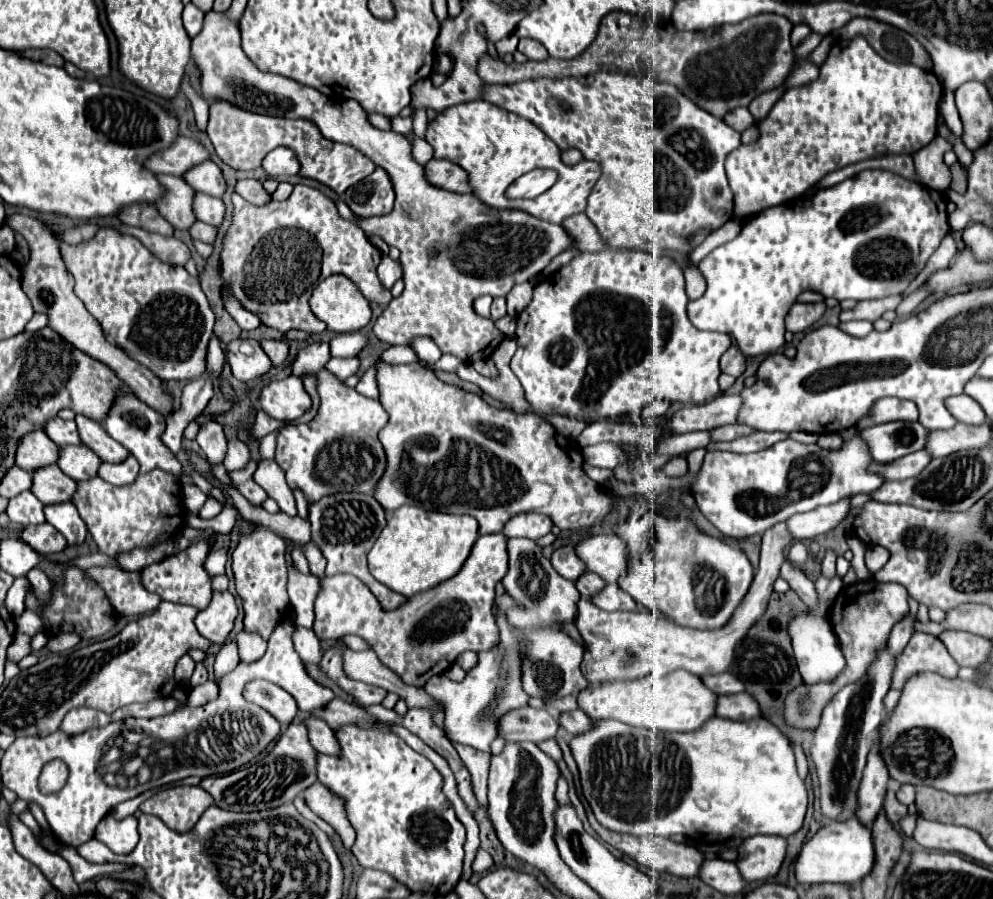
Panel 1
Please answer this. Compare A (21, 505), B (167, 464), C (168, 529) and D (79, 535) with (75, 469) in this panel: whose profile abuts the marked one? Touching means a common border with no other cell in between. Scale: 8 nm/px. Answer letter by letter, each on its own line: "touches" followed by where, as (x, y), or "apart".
A: apart
B: apart
C: touches (89, 479)
D: apart

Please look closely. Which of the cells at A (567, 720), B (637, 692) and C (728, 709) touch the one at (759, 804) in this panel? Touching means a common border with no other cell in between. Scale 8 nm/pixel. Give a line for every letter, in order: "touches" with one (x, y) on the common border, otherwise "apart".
A: touches (585, 731)
B: touches (616, 720)
C: touches (737, 720)

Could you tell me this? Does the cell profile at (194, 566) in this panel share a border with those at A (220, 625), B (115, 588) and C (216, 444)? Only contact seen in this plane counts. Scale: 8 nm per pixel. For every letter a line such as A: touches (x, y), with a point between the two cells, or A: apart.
A: touches (209, 602)
B: touches (147, 588)
C: apart

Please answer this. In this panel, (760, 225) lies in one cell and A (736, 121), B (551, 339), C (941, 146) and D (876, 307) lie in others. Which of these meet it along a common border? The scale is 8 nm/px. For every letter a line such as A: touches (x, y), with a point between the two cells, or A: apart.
A: apart
B: touches (705, 329)
C: touches (928, 188)
D: touches (881, 297)

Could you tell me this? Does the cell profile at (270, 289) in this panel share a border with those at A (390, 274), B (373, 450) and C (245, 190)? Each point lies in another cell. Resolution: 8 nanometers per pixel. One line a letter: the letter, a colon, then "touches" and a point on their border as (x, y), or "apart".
A: touches (379, 277)
B: apart
C: touches (252, 202)

